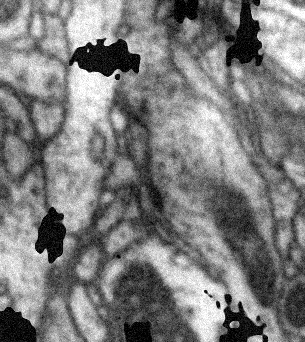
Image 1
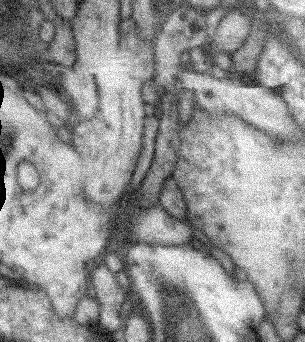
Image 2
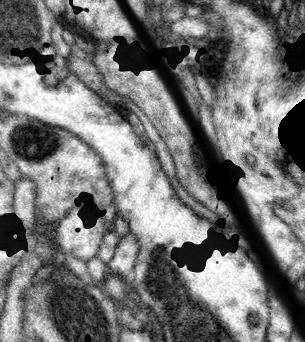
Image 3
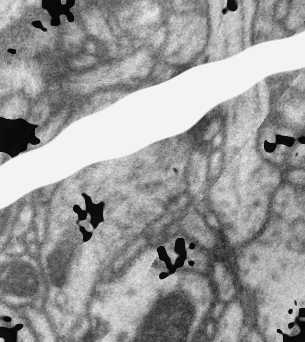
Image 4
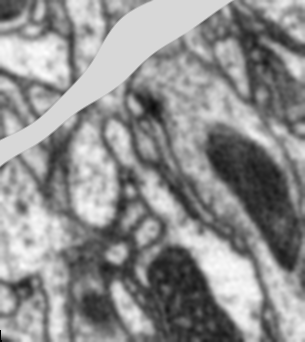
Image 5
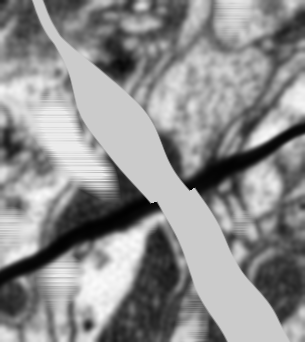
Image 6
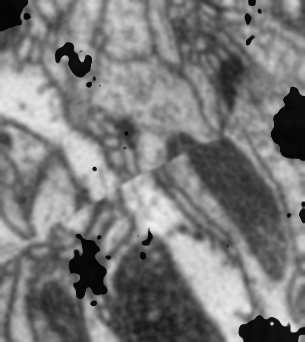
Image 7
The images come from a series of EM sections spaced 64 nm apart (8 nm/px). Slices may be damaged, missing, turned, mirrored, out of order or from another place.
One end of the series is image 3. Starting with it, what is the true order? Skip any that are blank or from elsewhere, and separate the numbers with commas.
3, 6, 7, 5, 1, 4, 2

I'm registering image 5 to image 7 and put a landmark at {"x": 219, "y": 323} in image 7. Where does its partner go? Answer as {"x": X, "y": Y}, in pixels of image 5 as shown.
{"x": 231, "y": 315}

